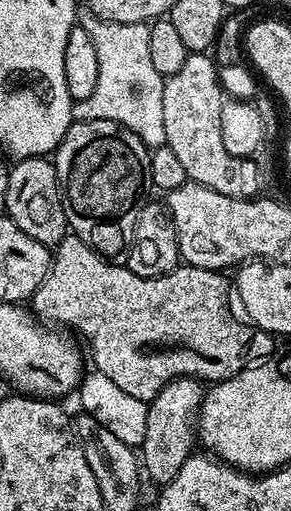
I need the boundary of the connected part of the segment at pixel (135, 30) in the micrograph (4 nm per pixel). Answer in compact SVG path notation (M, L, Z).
M94 16L82 19L81 24L89 36L93 36L93 44L97 47L97 88L93 90L93 96L72 105L72 119L76 122L113 120L133 132L133 136L140 138L149 148L165 146L165 78L157 72L157 68L153 68L153 59L149 53L150 25L145 22L102 22Z

